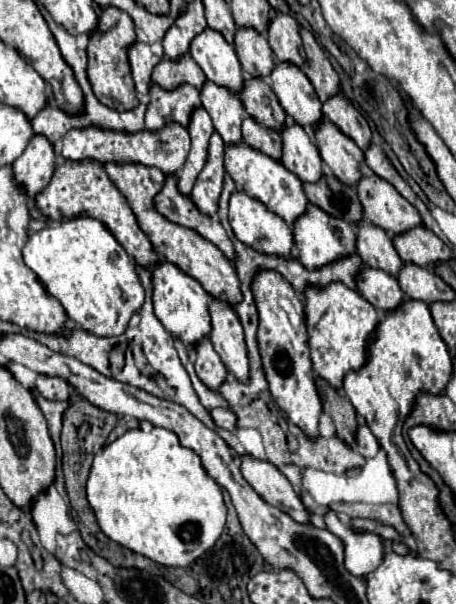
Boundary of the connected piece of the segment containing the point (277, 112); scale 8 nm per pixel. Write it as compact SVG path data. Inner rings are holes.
M257 77L247 81L241 91L241 101L245 105L245 111L263 127L273 131L285 129L287 115L279 105L279 99L275 97L273 89L265 83L265 79Z

